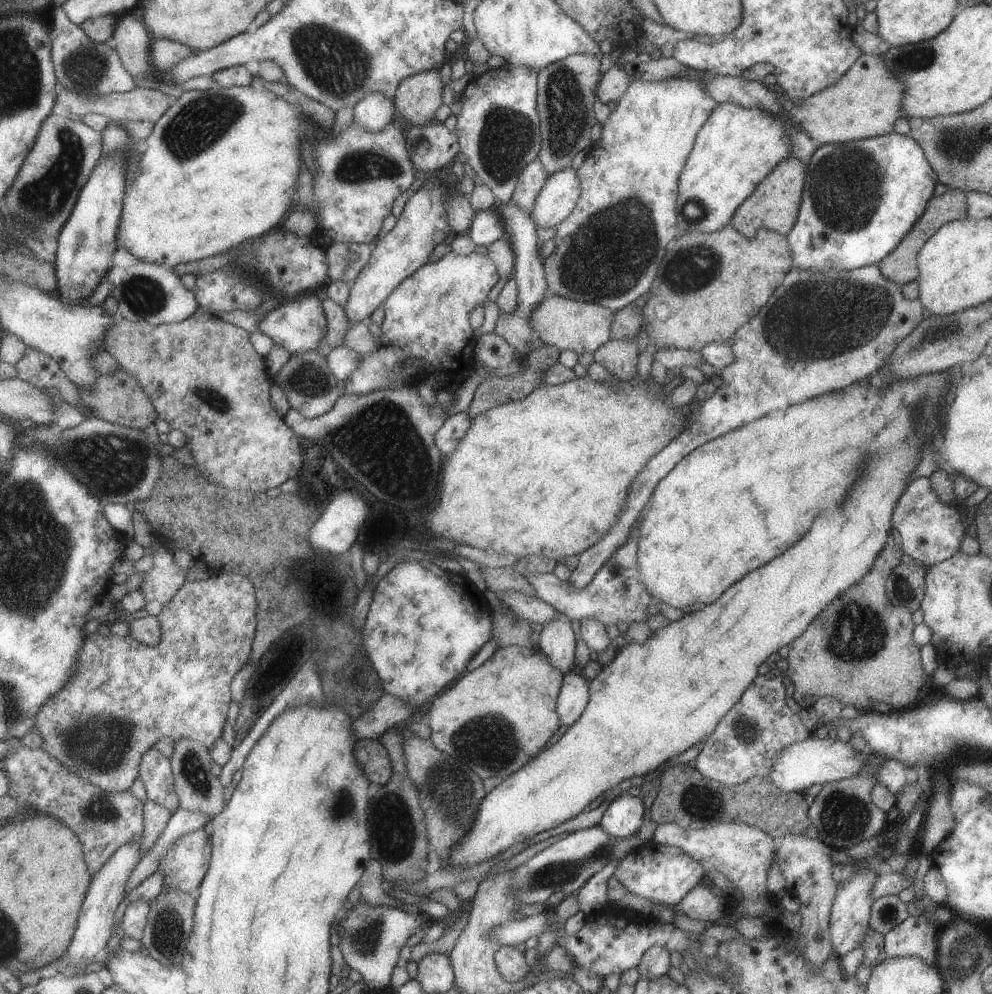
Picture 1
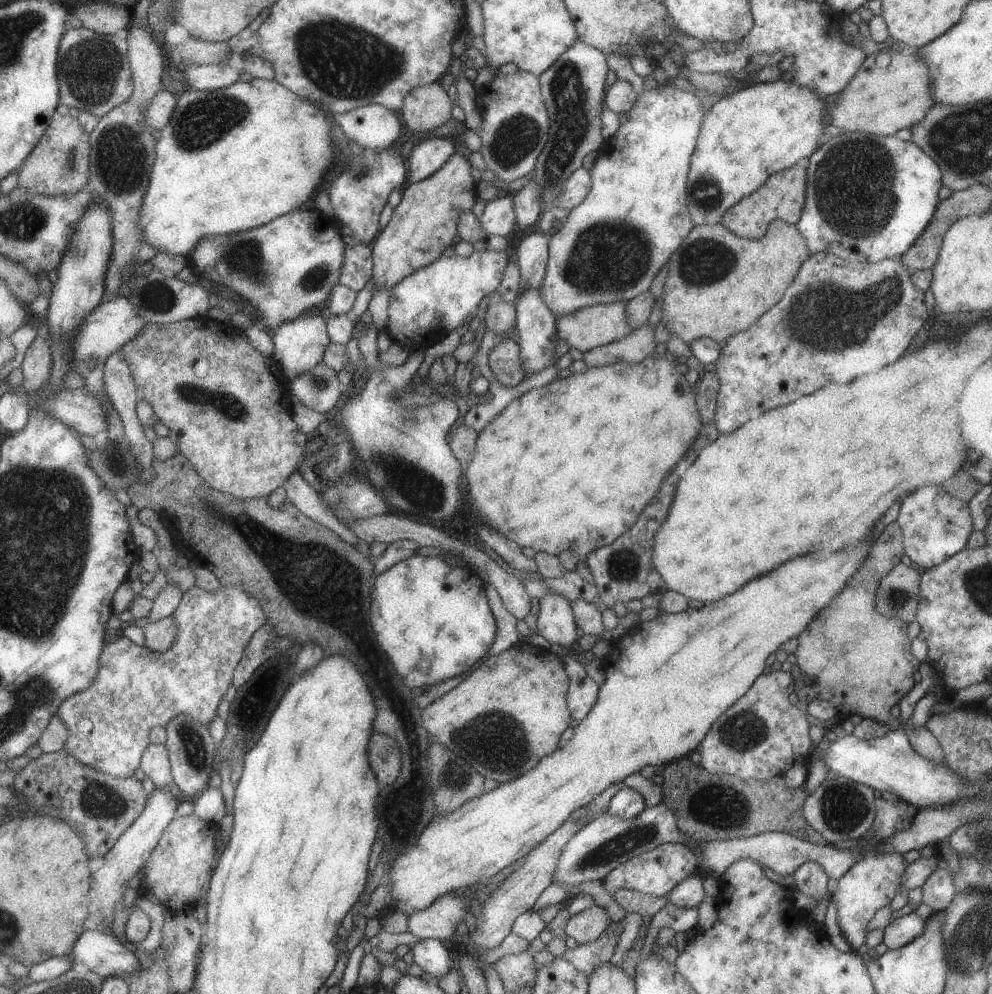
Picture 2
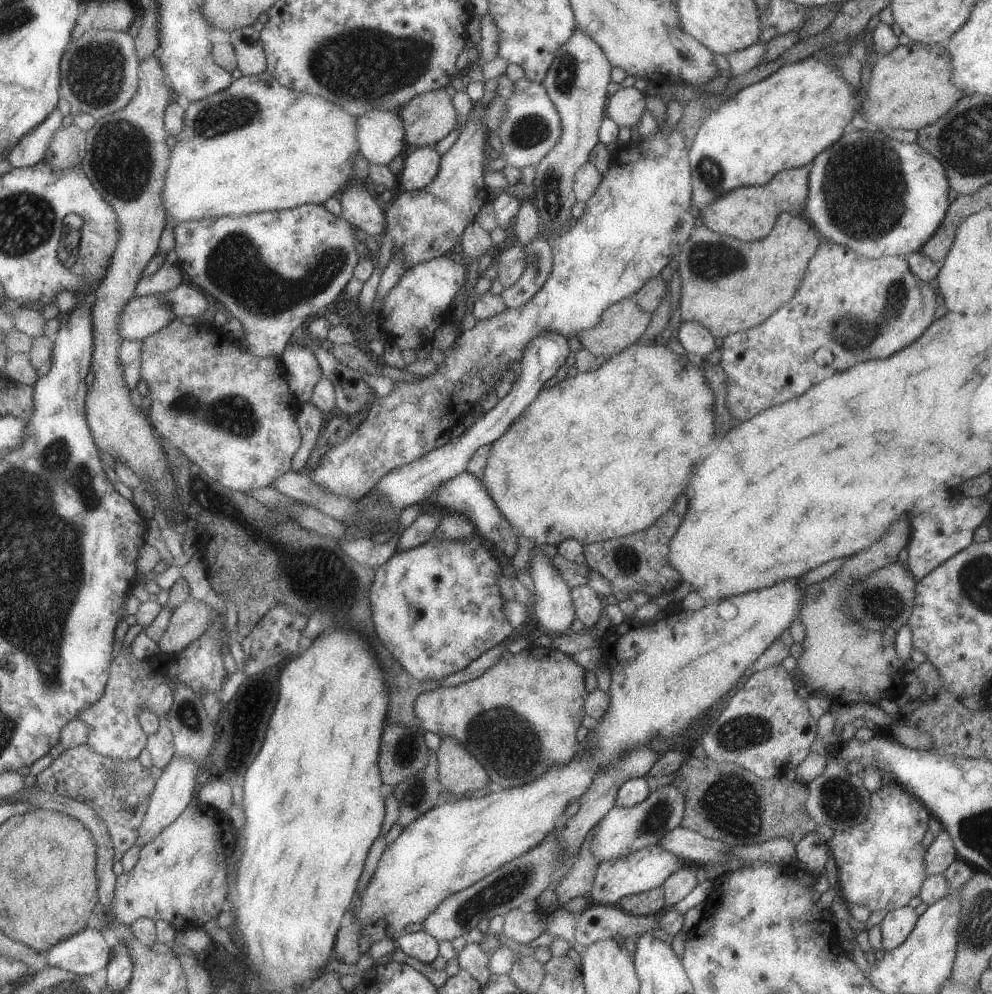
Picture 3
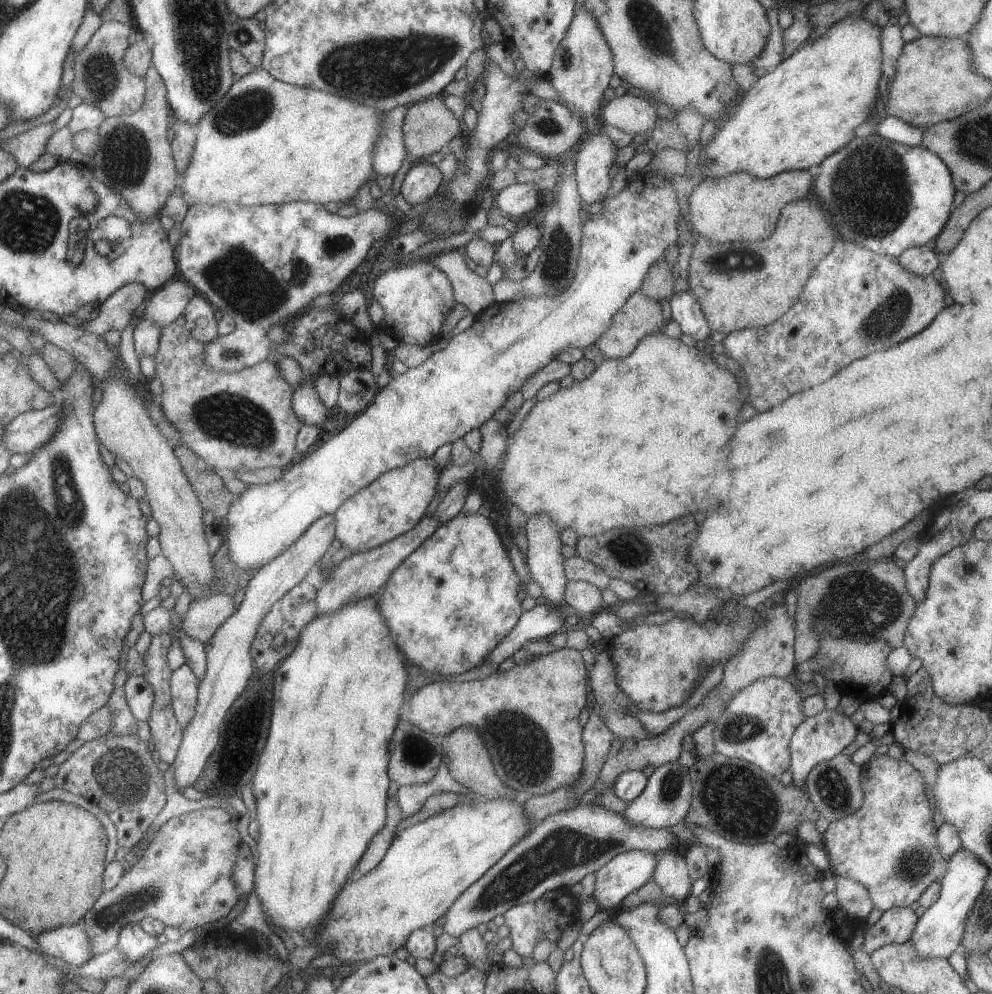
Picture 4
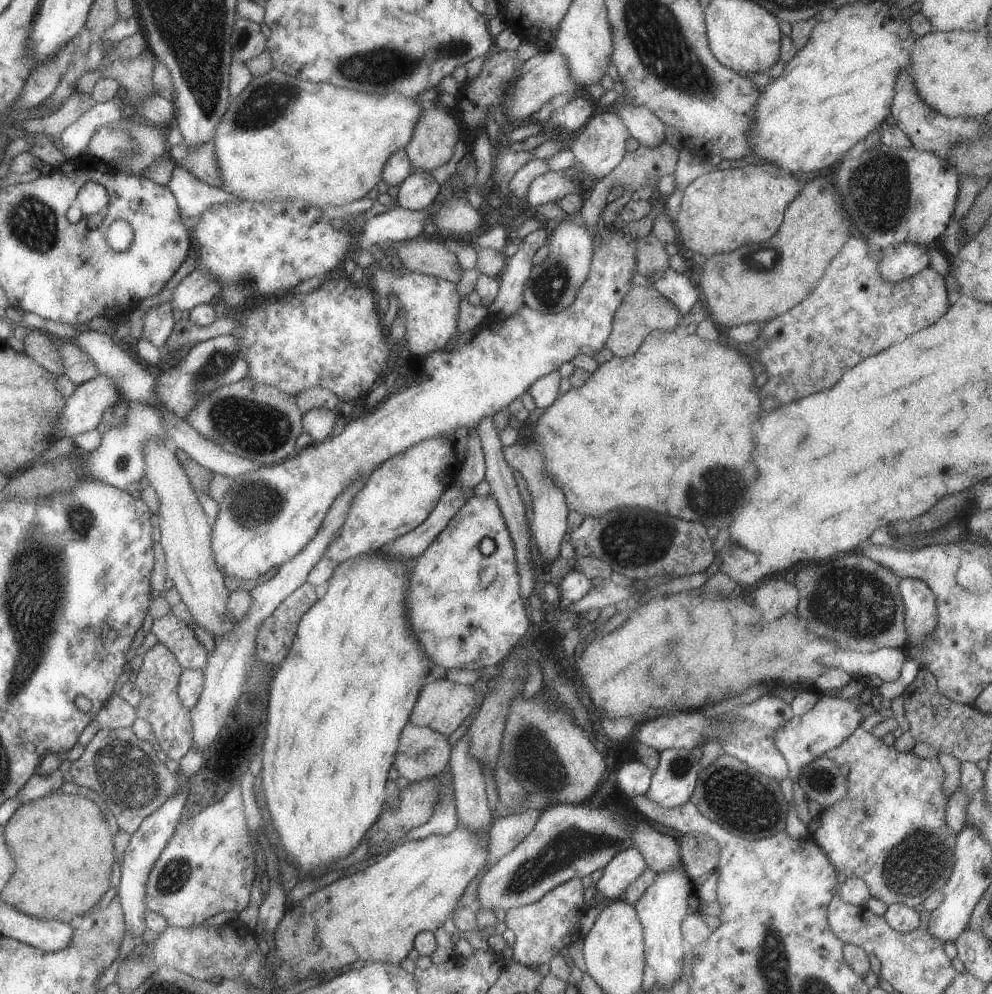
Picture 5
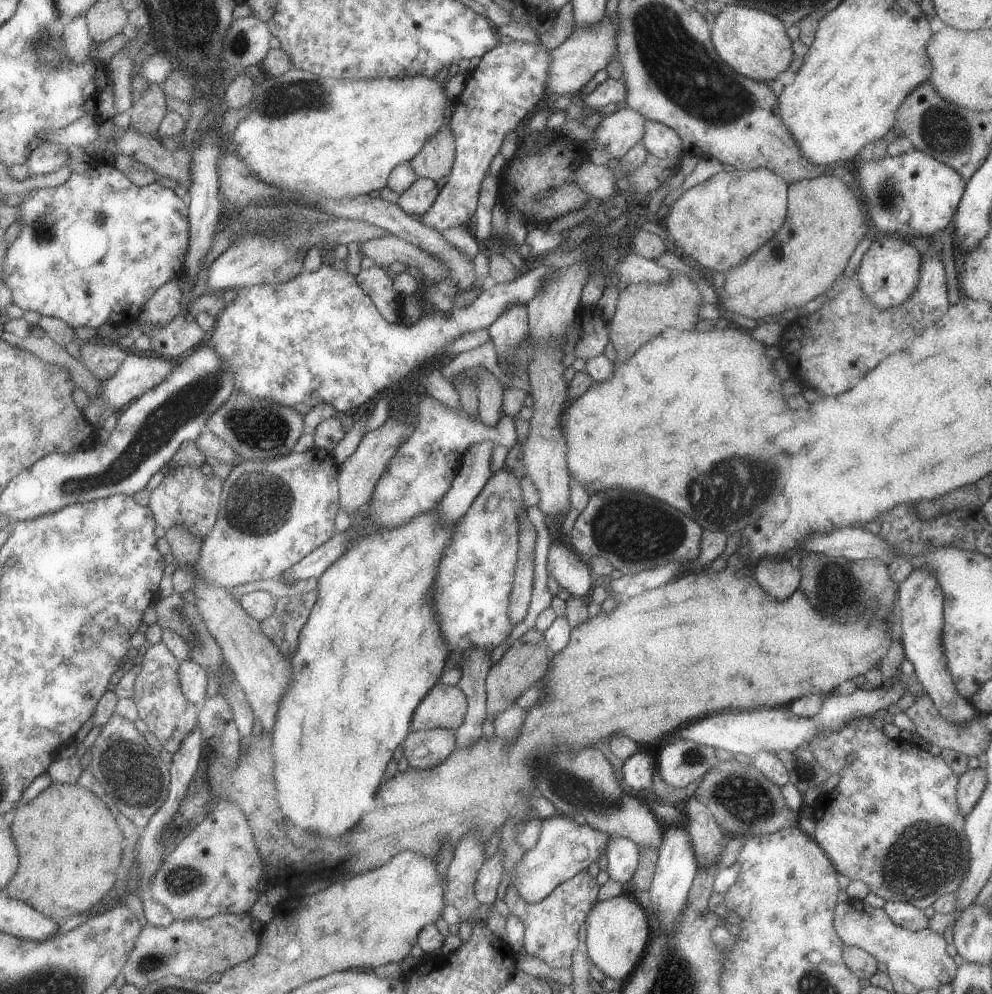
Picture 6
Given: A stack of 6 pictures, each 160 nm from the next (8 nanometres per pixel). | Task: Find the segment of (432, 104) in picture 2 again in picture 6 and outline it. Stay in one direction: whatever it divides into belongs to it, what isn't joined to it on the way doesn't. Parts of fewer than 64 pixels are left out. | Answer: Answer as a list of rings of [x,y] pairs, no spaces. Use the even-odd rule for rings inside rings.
[[[444,125],[421,146],[408,164],[417,177],[429,178],[436,183],[439,178],[449,175],[454,159],[453,134],[450,127]]]

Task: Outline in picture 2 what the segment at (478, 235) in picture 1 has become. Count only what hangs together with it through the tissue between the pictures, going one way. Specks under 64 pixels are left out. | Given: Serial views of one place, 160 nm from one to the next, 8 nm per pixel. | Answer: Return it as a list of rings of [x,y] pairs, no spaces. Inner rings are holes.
[[[501,193],[485,203],[479,222],[487,235],[505,237],[513,230],[516,220],[512,206],[512,194],[509,193]]]

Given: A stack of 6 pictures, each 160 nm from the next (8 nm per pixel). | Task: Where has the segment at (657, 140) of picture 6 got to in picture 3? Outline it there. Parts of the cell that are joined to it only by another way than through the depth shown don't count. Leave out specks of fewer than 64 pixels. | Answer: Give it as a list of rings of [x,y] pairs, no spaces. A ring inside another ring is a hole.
[[[619,87],[618,90],[606,99],[605,114],[615,124],[628,126],[634,129],[645,109],[646,96],[634,87]]]

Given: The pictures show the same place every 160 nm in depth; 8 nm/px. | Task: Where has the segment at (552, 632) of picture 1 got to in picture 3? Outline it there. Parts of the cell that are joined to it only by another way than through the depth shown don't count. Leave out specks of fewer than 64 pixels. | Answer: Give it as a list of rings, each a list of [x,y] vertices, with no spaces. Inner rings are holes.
[[[532,554],[529,566],[535,597],[532,616],[536,626],[541,632],[559,635],[568,632],[575,618],[570,588],[547,555]]]

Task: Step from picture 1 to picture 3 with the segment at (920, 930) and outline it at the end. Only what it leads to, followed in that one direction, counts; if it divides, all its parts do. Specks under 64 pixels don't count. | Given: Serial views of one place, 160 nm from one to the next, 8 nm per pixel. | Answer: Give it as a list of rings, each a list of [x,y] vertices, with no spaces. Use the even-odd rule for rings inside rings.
[[[908,905],[888,910],[878,924],[882,936],[882,948],[888,951],[899,946],[913,930],[917,919],[918,915]]]

